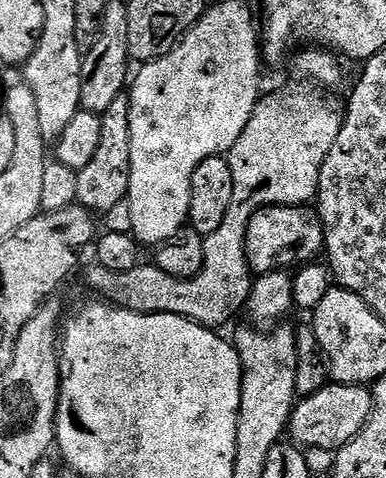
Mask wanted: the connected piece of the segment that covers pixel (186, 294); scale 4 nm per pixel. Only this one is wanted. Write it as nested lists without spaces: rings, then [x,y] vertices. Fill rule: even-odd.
[[[298,81],[302,83],[294,83],[291,87],[286,87],[283,91],[274,91],[263,94],[258,100],[256,109],[252,109],[252,117],[248,117],[248,125],[244,125],[244,133],[240,133],[240,141],[236,141],[236,145],[229,151],[228,158],[230,168],[232,169],[232,202],[228,204],[228,214],[224,217],[220,229],[216,229],[216,233],[205,236],[206,244],[204,245],[204,265],[200,269],[200,273],[196,273],[194,279],[170,279],[168,273],[164,273],[159,267],[153,265],[139,265],[131,269],[128,273],[112,273],[108,269],[97,265],[91,266],[92,269],[87,273],[86,279],[90,282],[91,292],[97,293],[103,300],[109,301],[115,307],[127,307],[130,311],[138,311],[141,315],[175,315],[176,317],[184,317],[191,319],[193,323],[199,323],[201,327],[209,327],[211,329],[222,329],[222,326],[233,317],[237,311],[241,312],[246,306],[248,297],[250,296],[250,285],[252,282],[252,272],[248,261],[246,260],[246,234],[248,233],[248,221],[262,207],[301,207],[310,205],[318,198],[318,186],[320,185],[320,173],[324,161],[328,157],[328,153],[332,149],[332,145],[336,145],[336,137],[340,137],[340,129],[342,123],[346,120],[343,100],[338,100],[334,93],[327,88],[313,81]]]

